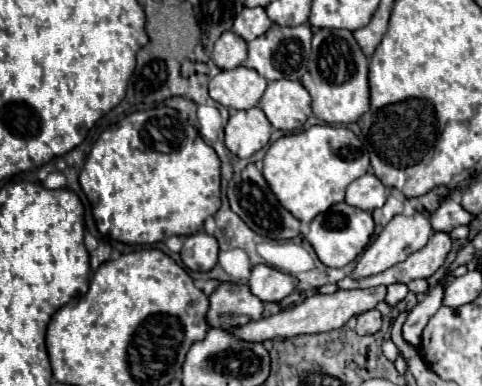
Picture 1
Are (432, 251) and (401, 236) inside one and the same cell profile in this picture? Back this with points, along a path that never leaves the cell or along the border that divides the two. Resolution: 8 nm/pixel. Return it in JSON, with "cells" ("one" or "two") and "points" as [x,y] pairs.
{"cells":"two","points":[[370,277],[387,271],[390,267],[405,261],[412,253],[422,249],[428,243],[428,239],[433,235],[433,232]]}

